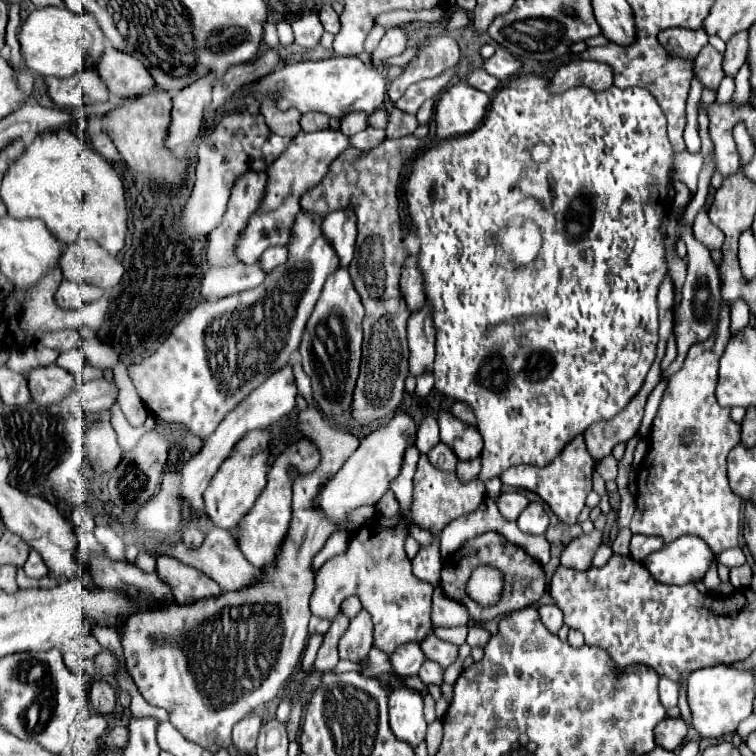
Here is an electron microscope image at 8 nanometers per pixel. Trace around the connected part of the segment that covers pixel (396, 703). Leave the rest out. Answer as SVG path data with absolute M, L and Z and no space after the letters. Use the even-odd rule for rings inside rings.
M396 687L390 693L388 707L390 707L390 729L396 735L396 739L416 749L426 735L426 721L422 713L420 693L408 687Z

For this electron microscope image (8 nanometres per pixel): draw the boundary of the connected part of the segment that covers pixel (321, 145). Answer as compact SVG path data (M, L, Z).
M322 129L316 133L300 131L292 143L288 143L286 151L268 167L268 187L266 197L260 209L250 217L246 231L240 235L240 243L236 245L236 255L242 263L252 265L260 259L260 255L272 245L286 245L292 239L292 223L300 211L300 197L310 187L318 185L322 177L328 173L330 163L340 155L340 151L350 147L350 137L346 137L340 129Z

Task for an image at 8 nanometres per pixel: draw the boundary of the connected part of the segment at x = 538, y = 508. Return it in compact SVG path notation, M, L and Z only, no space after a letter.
M530 503L520 513L520 517L516 521L518 529L524 533L530 533L530 535L544 535L548 529L548 523L550 523L550 519L548 519L548 515L540 503Z

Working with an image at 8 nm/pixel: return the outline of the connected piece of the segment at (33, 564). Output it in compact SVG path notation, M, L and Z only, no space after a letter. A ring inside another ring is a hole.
M30 551L28 561L24 563L24 573L28 577L34 577L34 579L42 579L42 577L48 575L48 567L44 565L44 561L42 561L38 551Z

